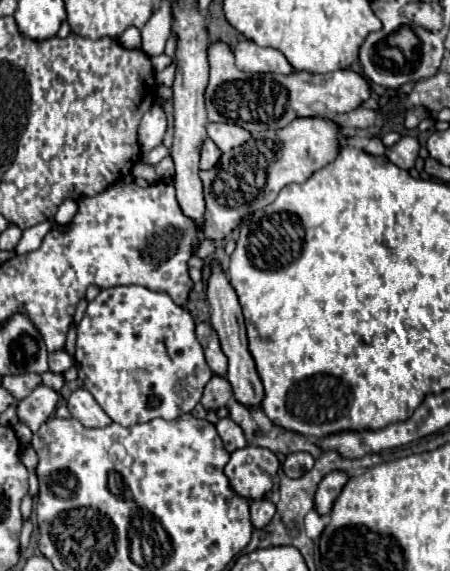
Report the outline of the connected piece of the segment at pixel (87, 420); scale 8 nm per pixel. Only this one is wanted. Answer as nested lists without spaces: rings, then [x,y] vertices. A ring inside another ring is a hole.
[[[76,389],[68,399],[68,409],[74,419],[78,419],[84,427],[106,427],[112,419],[102,411],[96,399],[86,389]]]

